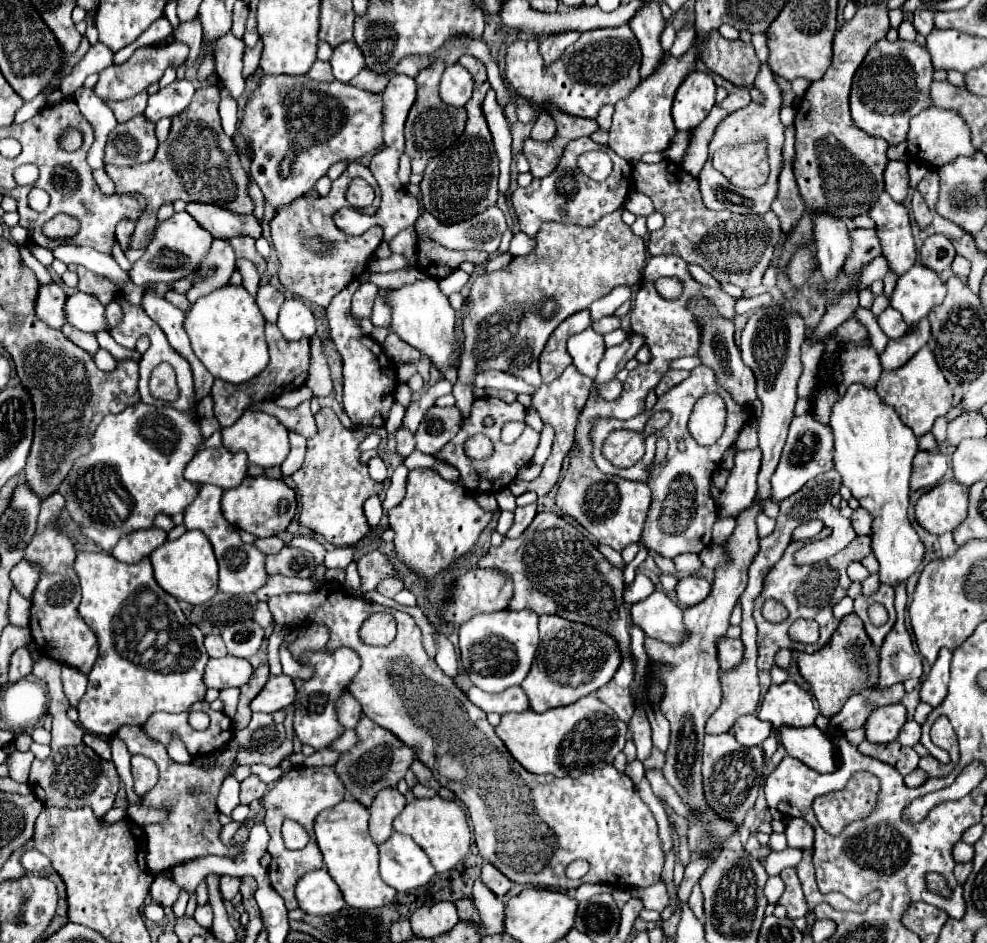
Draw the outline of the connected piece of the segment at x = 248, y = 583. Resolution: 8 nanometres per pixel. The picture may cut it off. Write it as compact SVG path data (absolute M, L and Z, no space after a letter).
M200 485L198 499L184 511L184 525L186 529L198 529L202 531L208 541L214 547L214 555L218 559L220 577L218 577L218 589L230 595L246 595L254 593L262 583L266 583L266 571L264 571L264 553L260 553L254 545L242 543L240 535L234 531L234 527L222 517L220 511L220 497L222 489L214 485Z

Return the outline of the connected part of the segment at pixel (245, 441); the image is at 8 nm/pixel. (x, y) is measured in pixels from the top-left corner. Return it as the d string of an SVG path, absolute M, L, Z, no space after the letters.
M246 411L234 425L222 429L222 445L228 451L246 451L248 461L260 467L280 465L288 455L288 431L282 423L264 411Z

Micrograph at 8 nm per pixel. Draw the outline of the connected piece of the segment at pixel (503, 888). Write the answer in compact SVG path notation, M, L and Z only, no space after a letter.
M484 861L482 865L482 881L496 893L496 895L506 895L512 887L512 881L506 879L496 867L492 867L488 861Z

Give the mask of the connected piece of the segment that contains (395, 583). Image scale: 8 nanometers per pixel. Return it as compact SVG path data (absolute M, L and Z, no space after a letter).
M386 579L386 581L382 581L378 587L376 587L376 591L378 593L382 593L384 597L394 597L396 593L400 593L404 589L404 583L402 581L398 581L398 579Z

